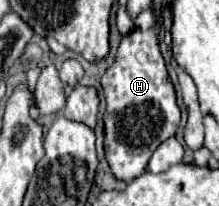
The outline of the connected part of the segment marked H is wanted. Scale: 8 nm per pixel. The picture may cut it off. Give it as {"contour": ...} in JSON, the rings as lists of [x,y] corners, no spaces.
{"contour":[[[132,30],[118,46],[112,66],[102,74],[104,110],[104,150],[110,172],[116,180],[130,182],[146,172],[152,152],[170,136],[180,124],[180,108],[176,104],[174,84],[170,82],[166,62],[158,48],[154,30]]]}

